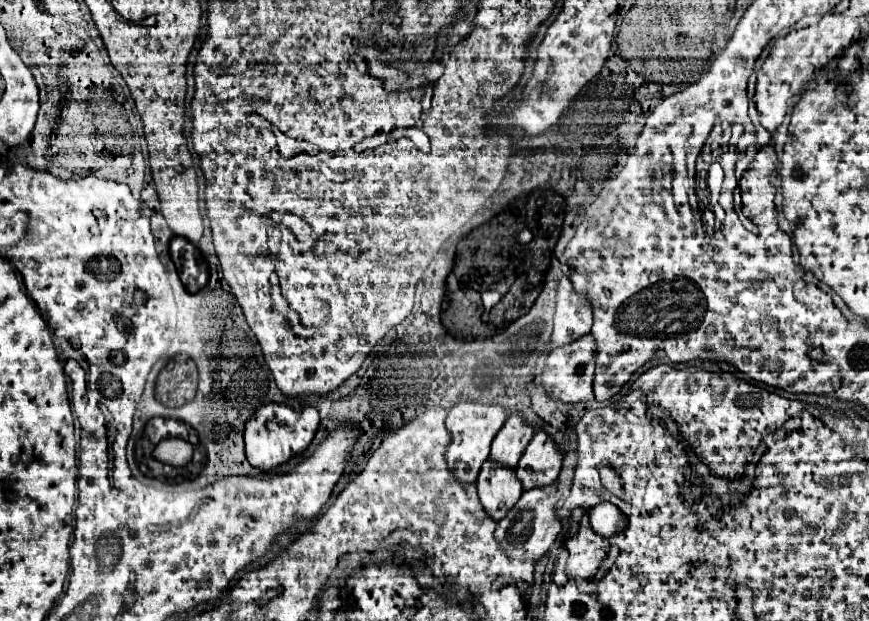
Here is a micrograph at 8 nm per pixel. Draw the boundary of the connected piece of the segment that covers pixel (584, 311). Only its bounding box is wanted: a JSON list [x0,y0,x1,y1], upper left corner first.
[551,277,593,347]

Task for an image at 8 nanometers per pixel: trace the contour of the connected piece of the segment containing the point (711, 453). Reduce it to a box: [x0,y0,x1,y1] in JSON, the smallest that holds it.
[635,363,803,479]

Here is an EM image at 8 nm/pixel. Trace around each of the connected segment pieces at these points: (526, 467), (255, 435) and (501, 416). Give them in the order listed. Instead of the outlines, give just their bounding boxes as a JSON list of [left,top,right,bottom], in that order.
[[517,431,561,491],[245,405,319,471],[445,403,507,483]]

